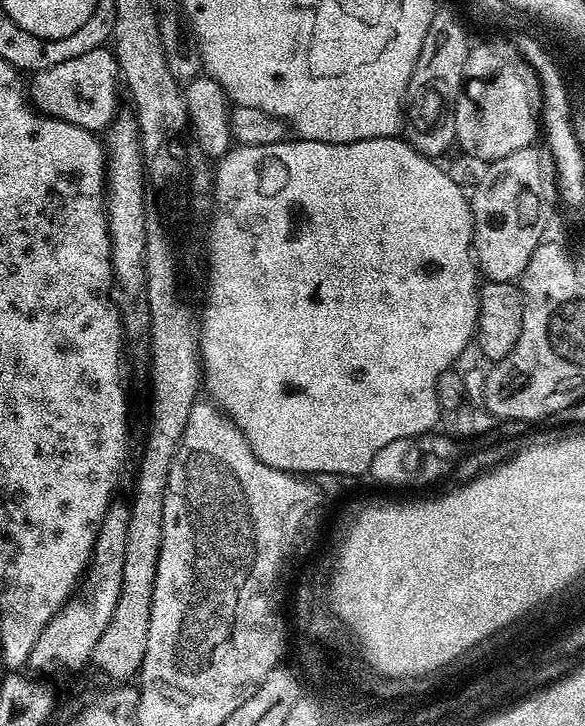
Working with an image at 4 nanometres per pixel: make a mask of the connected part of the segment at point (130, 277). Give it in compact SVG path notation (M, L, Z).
M117 115L106 132L106 146L110 151L110 159L106 164L106 211L108 232L112 235L114 280L121 293L132 292L132 288L145 290L148 283L146 249L150 219L149 213L144 213L146 153L141 143L138 120L135 115L124 115Z

